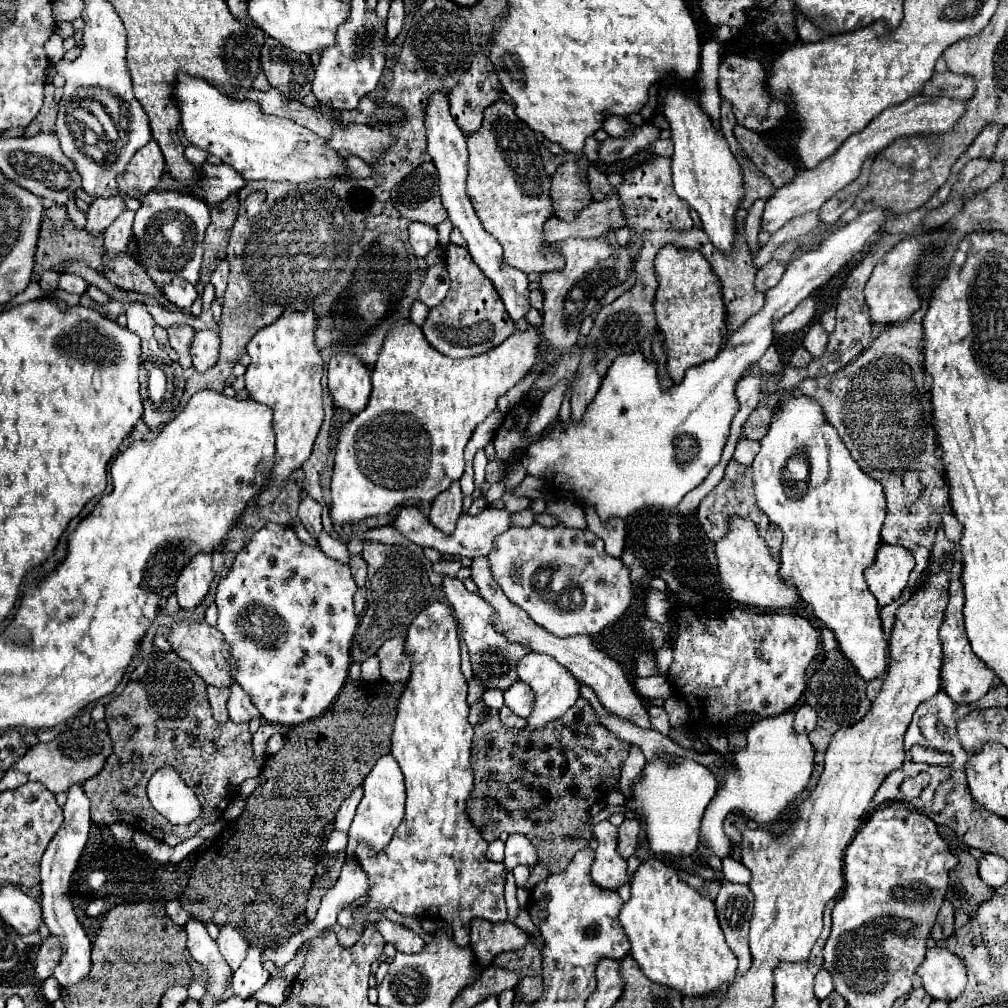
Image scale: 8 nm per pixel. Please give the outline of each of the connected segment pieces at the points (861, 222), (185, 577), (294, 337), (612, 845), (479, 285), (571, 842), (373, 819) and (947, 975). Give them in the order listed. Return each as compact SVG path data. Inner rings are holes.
M874 208L868 212L862 212L854 222L838 228L836 232L830 232L816 250L798 254L788 266L782 276L782 280L766 292L766 304L760 314L752 316L740 330L736 330L724 350L714 358L704 362L700 368L690 368L680 384L674 384L670 390L664 390L658 382L656 364L646 362L642 352L632 352L626 356L618 356L614 364L610 366L606 378L602 380L602 386L592 400L590 408L586 410L584 420L580 422L558 422L554 430L534 442L522 458L522 466L528 474L550 480L552 484L558 480L558 494L578 500L584 506L594 506L598 516L602 520L608 520L612 516L628 518L636 510L656 506L656 508L674 508L680 504L680 500L700 486L708 472L720 462L724 444L730 436L730 424L738 410L736 400L736 384L746 374L748 368L752 368L766 352L766 348L772 344L772 324L774 320L782 318L784 314L792 312L800 300L810 296L818 286L822 286L826 280L830 280L854 254L862 250L866 240L880 230L880 226L892 216L886 208Z
M198 554L194 560L182 570L176 582L176 598L182 610L192 612L210 590L210 582L214 580L212 574L212 554Z
M288 308L282 312L282 316L274 324L258 330L246 346L248 356L252 358L252 362L244 374L248 396L252 400L266 404L266 406L272 406L274 432L276 432L276 466L272 470L272 478L270 478L268 486L258 496L260 506L268 506L280 494L288 476L308 460L308 456L312 452L312 444L318 436L322 422L324 422L324 408L322 408L322 368L324 368L324 362L322 362L320 350L316 348L316 342L314 342L314 330L316 330L316 314L312 308L304 308L304 310L290 310Z
M608 820L596 824L594 838L598 840L596 860L592 864L592 880L608 890L618 890L630 882L628 862L618 854L618 828Z
M450 244L446 250L446 268L452 278L450 292L442 300L442 304L430 310L430 316L422 326L426 340L438 352L442 352L448 358L478 356L496 348L510 334L516 332L516 326L510 320L496 288L492 286L490 280L486 280L484 272L478 266L474 266L474 260L466 248Z
M580 698L566 716L554 720L538 732L508 730L500 724L498 710L488 708L482 700L470 706L468 716L474 728L474 748L472 748L472 770L474 770L474 790L468 802L468 816L476 828L480 828L486 842L494 842L502 832L524 834L536 848L540 864L550 868L550 874L562 872L572 856L586 848L592 834L584 828L588 812L596 802L606 798L610 788L618 788L622 764L630 752L630 744L618 740L612 732L606 732L598 720L594 720L594 708L588 700ZM614 774L614 780L608 784L608 778Z
M386 754L376 762L372 772L364 780L364 798L358 804L354 822L350 826L350 844L346 848L346 860L354 857L354 848L358 842L366 842L372 848L384 848L392 840L394 830L404 818L404 800L406 800L406 794L404 794L402 772L394 756Z
M928 948L916 974L922 978L924 990L934 1000L954 1000L966 986L966 968L962 958L946 948Z

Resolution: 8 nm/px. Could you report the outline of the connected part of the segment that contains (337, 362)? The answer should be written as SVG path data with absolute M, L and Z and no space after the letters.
M334 354L328 364L328 388L336 408L356 414L368 404L372 382L370 370L348 354Z

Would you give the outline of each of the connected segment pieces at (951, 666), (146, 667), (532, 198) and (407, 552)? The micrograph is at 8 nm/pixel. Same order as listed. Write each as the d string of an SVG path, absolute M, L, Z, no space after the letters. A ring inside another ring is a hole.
M950 582L950 600L948 600L948 608L944 612L944 624L940 626L940 640L942 640L942 648L944 648L944 662L942 662L942 690L958 704L970 704L980 700L994 682L994 672L990 672L990 668L986 668L986 664L982 664L982 660L976 658L976 654L970 648L970 642L966 638L966 630L964 630L964 616L962 616L962 608L964 608L964 588L962 582Z
M158 650L146 660L142 660L142 664L130 674L130 682L124 688L124 692L106 706L106 722L110 738L114 740L114 752L110 754L110 760L106 760L106 768L98 776L94 776L94 780L88 780L82 786L92 802L92 820L96 824L108 826L112 822L124 822L132 830L148 832L156 840L162 840L168 846L176 846L186 838L196 836L205 821L222 818L226 806L230 804L230 800L234 800L238 786L244 780L260 774L260 768L254 762L252 736L248 732L248 724L226 722L218 726L212 718L210 704L206 700L206 684L176 652ZM164 766L178 770L180 778L186 782L186 786L194 790L194 794L200 800L201 817L189 825L170 825L168 820L152 807L146 796L146 784L150 776Z
M498 100L484 112L480 132L468 136L468 196L484 228L502 244L506 264L530 272L564 270L564 256L548 250L544 224L554 216L550 200L550 176L542 166L538 142L528 124L516 114L514 106Z
M368 540L364 544L362 558L366 560L370 570L366 578L368 606L358 624L356 638L352 640L352 648L350 648L350 658L352 662L358 664L374 656L380 644L390 636L406 634L412 620L420 614L420 610L430 602L432 596L432 584L428 580L428 572L424 568L424 562L420 566L420 556L414 550L402 546L386 546Z

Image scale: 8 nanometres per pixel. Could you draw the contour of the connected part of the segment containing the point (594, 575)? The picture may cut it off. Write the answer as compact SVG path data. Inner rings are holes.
M538 522L528 528L512 526L494 538L488 560L492 576L506 598L518 604L538 626L562 638L598 634L602 628L624 616L634 596L630 570L620 558L608 556L602 540L588 530L566 528L562 524L544 528ZM570 582L572 610L564 610L560 598Z

